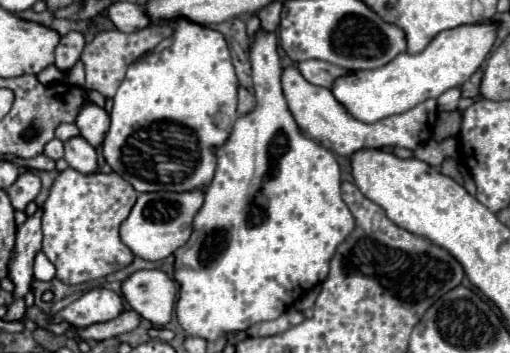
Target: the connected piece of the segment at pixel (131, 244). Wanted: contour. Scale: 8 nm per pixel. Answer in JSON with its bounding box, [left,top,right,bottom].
[120,192,202,262]

